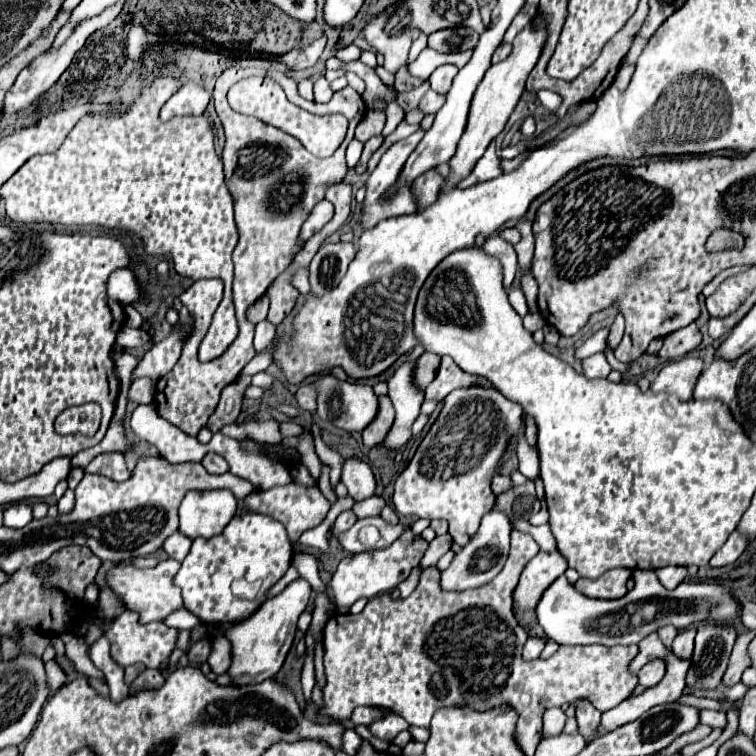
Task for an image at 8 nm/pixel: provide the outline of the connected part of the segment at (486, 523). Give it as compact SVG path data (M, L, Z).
M489 511L477 529L477 533L471 537L471 541L461 547L451 565L441 573L441 589L447 591L463 591L463 589L473 589L489 583L505 565L505 559L509 555L509 533L511 533L511 523L509 517L503 511Z

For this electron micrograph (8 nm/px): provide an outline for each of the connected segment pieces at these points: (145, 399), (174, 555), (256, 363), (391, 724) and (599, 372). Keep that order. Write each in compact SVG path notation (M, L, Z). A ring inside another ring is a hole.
M135 379L129 391L129 401L137 401L137 403L151 403L155 397L155 381L153 379Z
M173 533L165 543L163 543L163 551L171 557L171 559L177 559L177 561L183 561L185 555L189 553L189 547L191 547L191 539L185 537L183 533Z
M257 353L255 357L242 369L241 375L254 375L259 372L264 372L272 363L272 357L268 354Z
M389 713L385 719L375 721L369 729L371 729L371 733L373 733L375 737L385 739L385 741L393 741L395 735L401 733L401 731L405 731L405 729L409 729L409 725L407 725L399 715Z
M595 353L591 357L587 357L587 377L595 379L595 377L607 377L611 371L607 359L603 357L603 353Z

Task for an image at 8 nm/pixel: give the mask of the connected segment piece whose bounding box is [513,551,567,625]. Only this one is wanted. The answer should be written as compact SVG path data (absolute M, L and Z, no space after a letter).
M539 551L523 569L519 585L513 593L513 607L527 625L535 619L535 607L543 591L567 569L567 561L559 553Z

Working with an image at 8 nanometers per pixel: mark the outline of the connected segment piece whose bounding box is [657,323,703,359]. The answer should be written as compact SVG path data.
M691 323L689 327L683 327L683 329L667 335L661 351L657 353L657 357L661 357L661 359L679 359L679 357L691 353L695 347L699 347L701 339L703 339L701 331L697 329L695 323Z

